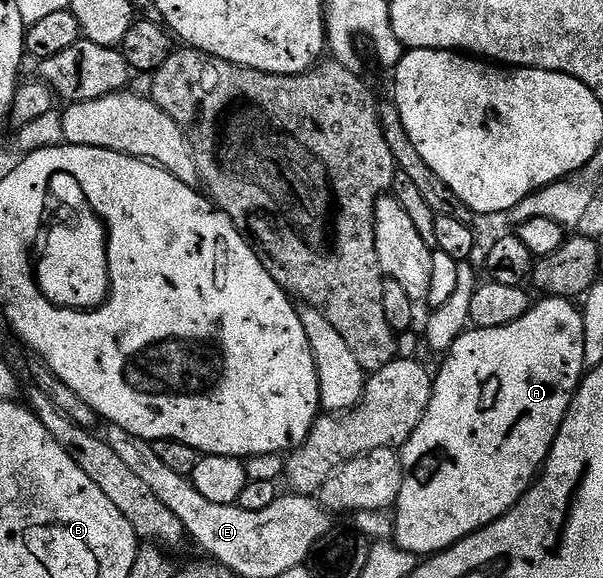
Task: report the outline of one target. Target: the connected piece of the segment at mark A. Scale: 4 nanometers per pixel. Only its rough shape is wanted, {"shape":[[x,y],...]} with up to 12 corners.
{"shape":[[545,296],[470,327],[399,449],[395,543],[446,552],[538,479],[587,371]]}

